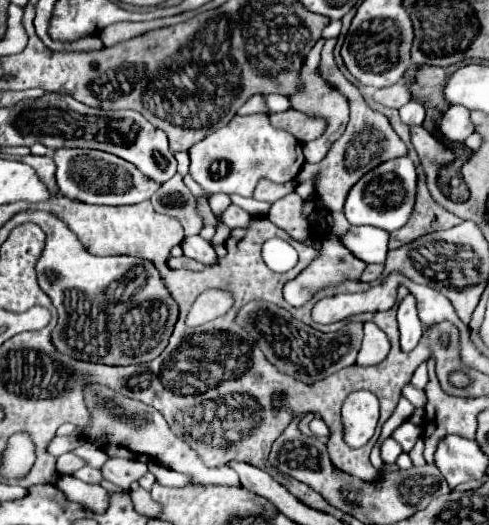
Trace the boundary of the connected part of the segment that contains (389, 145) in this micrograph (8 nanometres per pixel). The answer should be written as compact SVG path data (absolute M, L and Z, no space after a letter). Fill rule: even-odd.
M327 39L321 51L321 63L319 63L319 75L325 79L325 83L329 87L335 87L337 91L341 91L350 108L350 120L345 129L345 133L331 145L327 157L321 163L308 164L304 163L299 175L297 175L298 183L305 181L315 181L315 195L317 201L321 201L329 211L341 211L343 209L343 201L347 191L351 189L351 185L355 185L355 177L361 177L363 173L371 171L373 167L379 165L379 161L385 159L393 159L399 155L407 155L407 149L403 145L403 141L397 137L397 133L393 131L393 127L389 125L388 119L378 111L371 110L366 103L359 89L349 83L343 73L337 69L335 59L333 59L333 47L335 47L337 39ZM335 173L335 175L331 175Z

